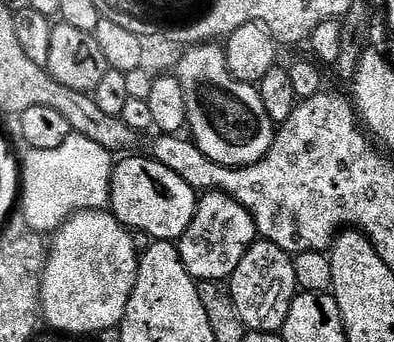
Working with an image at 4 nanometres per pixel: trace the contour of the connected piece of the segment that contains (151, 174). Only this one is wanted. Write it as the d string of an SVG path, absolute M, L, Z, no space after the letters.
M127 156L114 167L110 213L128 230L141 230L152 241L178 243L194 218L198 199L199 194L179 176L146 157Z

